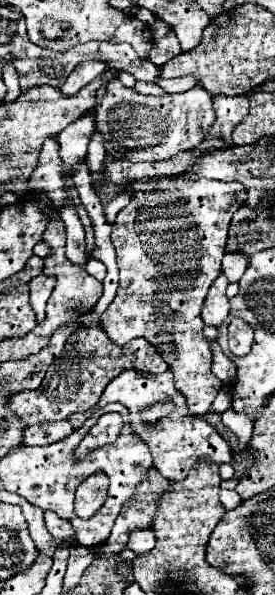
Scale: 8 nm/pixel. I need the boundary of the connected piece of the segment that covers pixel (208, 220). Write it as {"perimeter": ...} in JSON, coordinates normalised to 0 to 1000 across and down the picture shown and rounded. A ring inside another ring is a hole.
{"perimeter":[[[509,303],[509,346],[473,343],[429,356],[407,376],[407,410],[436,450],[436,481],[415,508],[364,528],[356,541],[393,568],[451,582],[487,568],[538,571],[611,608],[633,625],[640,655],[676,669],[698,699],[742,699],[807,652],[807,639],[771,629],[771,592],[742,568],[731,521],[756,484],[800,461],[800,434],[815,430],[829,380],[844,360],[887,346],[895,319],[865,306],[815,309],[793,303]]]}

